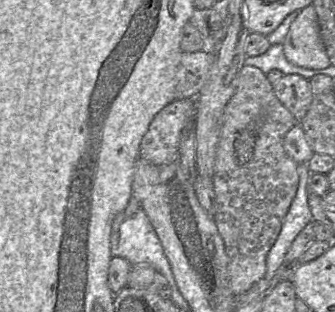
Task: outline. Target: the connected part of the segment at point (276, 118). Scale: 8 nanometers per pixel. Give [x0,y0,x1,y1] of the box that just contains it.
[213,65,299,296]

